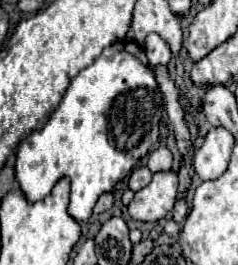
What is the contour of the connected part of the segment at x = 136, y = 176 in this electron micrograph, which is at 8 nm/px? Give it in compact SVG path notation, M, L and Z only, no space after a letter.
M137 166L137 168L131 172L127 186L129 186L133 192L137 192L137 190L141 190L143 186L147 186L147 184L151 182L151 178L153 178L153 174L151 174L151 170L149 170L147 166Z

